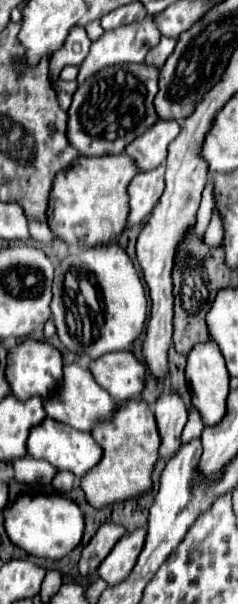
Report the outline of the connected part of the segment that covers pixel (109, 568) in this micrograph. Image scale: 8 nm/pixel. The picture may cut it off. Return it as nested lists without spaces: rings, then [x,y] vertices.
[[[139,528],[131,534],[127,534],[125,538],[121,538],[121,542],[117,542],[117,546],[101,562],[99,578],[103,578],[109,586],[123,582],[129,576],[129,572],[133,570],[139,552],[143,550],[145,534],[147,534],[147,530]]]

